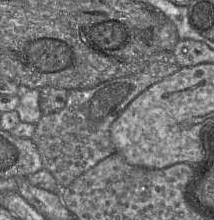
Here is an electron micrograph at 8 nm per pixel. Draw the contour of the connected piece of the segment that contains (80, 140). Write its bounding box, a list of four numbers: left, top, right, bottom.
[31,51,181,189]

